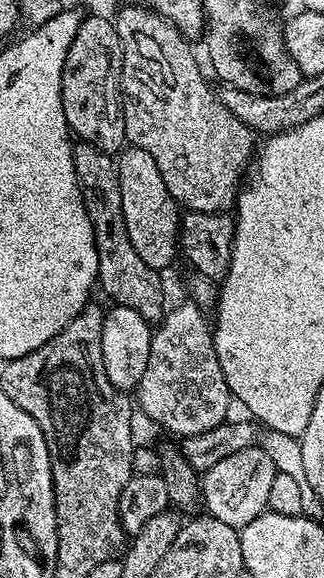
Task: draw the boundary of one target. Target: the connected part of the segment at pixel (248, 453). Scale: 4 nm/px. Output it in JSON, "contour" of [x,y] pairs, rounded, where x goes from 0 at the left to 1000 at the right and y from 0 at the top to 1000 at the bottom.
{"contour":[[[790,770],[691,791],[670,804],[623,817],[620,841],[636,889],[694,901],[694,908],[747,915],[824,882],[830,860],[855,841],[855,817],[830,784]]]}

